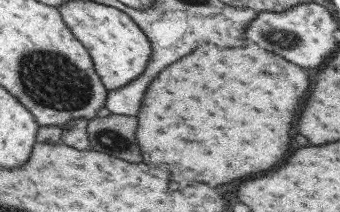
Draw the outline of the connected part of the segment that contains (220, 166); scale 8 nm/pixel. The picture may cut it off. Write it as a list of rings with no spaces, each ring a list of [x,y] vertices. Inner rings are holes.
[[[202,44],[190,56],[166,66],[150,82],[146,98],[142,100],[138,112],[136,142],[142,152],[142,160],[148,166],[158,164],[176,164],[180,168],[198,168],[184,170],[184,182],[206,182],[206,184],[226,184],[232,180],[242,180],[252,174],[262,174],[274,168],[288,154],[292,122],[298,114],[300,102],[308,92],[308,74],[270,54],[256,44],[244,48],[220,48],[214,44]]]

